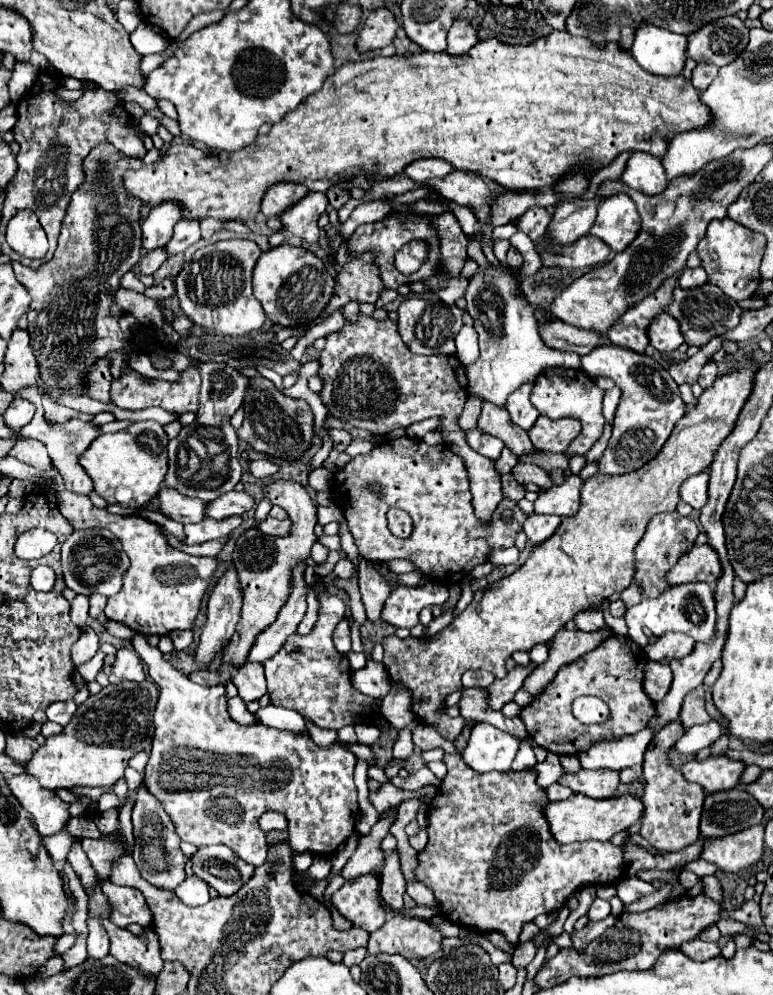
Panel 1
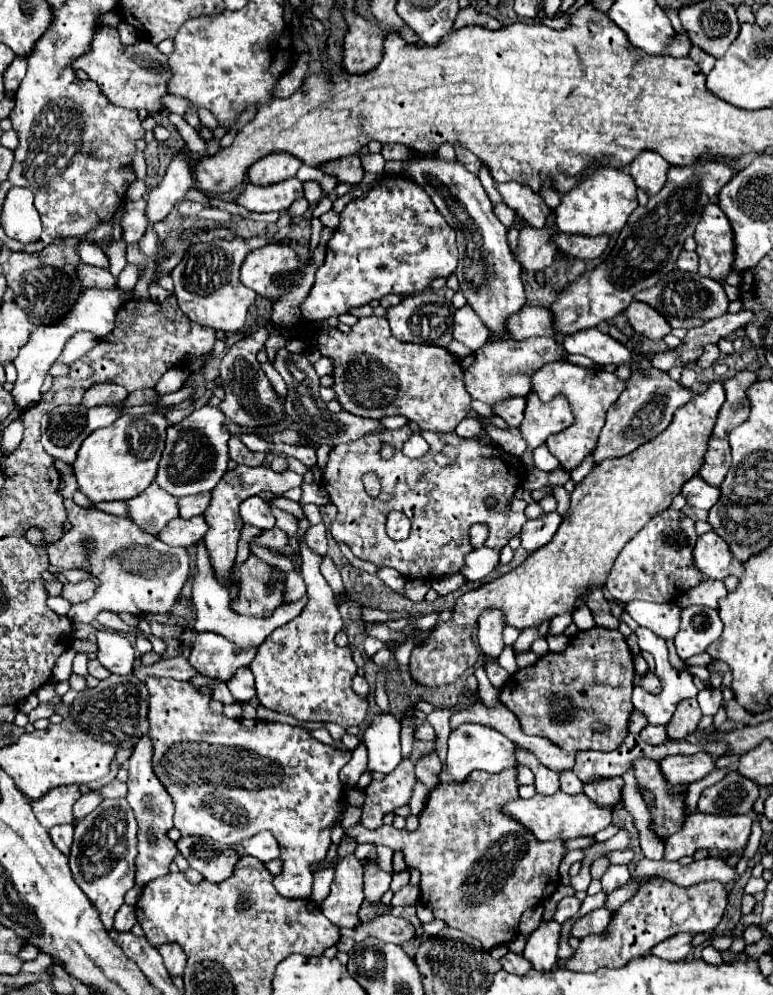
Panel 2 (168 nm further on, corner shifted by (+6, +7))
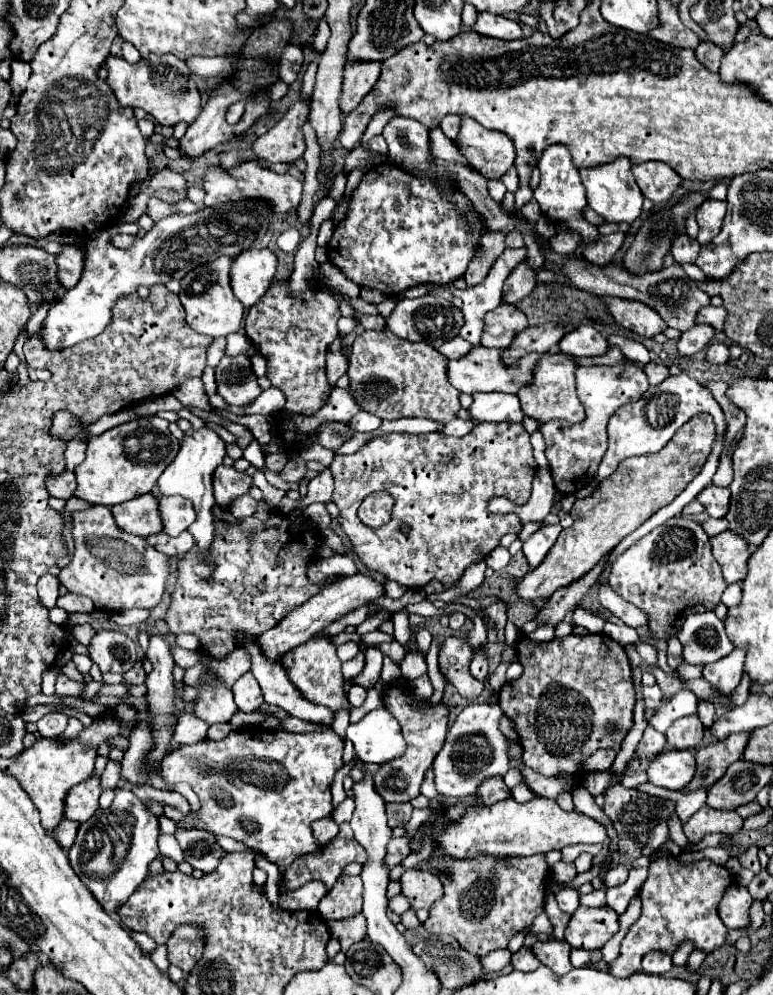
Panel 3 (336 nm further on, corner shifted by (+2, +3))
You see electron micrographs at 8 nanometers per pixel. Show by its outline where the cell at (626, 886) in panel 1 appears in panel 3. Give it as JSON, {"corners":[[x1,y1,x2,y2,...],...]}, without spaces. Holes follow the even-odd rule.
{"corners":[[616,865,616,867,612,867,612,869,604,875,604,885,606,885,608,889,612,889,612,887,618,887,618,885,626,883,626,879,628,879,628,867,626,867,626,865]]}

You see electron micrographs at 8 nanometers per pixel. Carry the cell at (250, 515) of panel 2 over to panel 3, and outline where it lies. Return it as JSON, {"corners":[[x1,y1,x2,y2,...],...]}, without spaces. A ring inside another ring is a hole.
{"corners":[[242,495,238,497,232,505,230,505,230,513,236,517,236,519,246,519,246,517,252,517,256,513,256,505,258,501,250,495]]}

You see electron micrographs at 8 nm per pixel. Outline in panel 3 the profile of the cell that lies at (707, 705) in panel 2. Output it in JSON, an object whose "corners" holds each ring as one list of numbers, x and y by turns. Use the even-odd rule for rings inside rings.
{"corners":[[734,649,722,661,714,661,714,665,706,665,704,679,708,679,718,689,718,693,730,695,742,679,742,667,744,667,744,651]]}

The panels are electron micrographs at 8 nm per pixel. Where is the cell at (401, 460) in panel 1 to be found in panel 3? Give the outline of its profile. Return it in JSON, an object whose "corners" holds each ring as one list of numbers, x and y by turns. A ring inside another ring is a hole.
{"corners":[[476,423,474,431,466,437,446,437,440,431,426,435,410,433,388,433,370,439,352,455,334,457,330,471,334,475,334,495,332,501,338,505,338,523,350,541,352,553,376,573,392,579,404,587,422,589,428,581,436,579,446,589,456,583,464,569,472,563,484,561,486,553,500,545,500,537,522,531,522,521,518,515,492,515,486,505,494,495,512,499,518,505,528,503,532,479,536,475,536,463,532,457,530,435,524,431,522,423],[376,491,386,491,394,497,394,511,388,525,372,529,358,521,360,503],[408,523,410,533,404,535,398,525]]}

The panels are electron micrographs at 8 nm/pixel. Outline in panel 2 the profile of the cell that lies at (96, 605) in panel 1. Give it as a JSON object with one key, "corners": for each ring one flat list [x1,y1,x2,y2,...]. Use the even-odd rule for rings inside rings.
{"corners":[[86,579,86,581,82,581,82,583,64,583,60,595,62,595,66,601,70,601,72,605,76,605,76,603,88,601,88,599,94,595,94,589,96,589,96,585,94,585,90,579]]}

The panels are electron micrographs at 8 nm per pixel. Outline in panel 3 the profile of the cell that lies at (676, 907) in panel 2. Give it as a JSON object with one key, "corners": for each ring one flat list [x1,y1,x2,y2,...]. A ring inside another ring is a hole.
{"corners":[[674,857,654,861,648,867,648,879,640,889,642,915,622,939,620,955,616,961,608,963,606,971,614,977,628,977,640,971,642,957,648,951,660,949,664,953,674,953,678,943,686,939,690,939,696,949,702,949,706,953,722,945,728,929,724,931,724,923,718,915,718,903,732,881,734,875,728,869,708,859,694,865,680,865]]}

